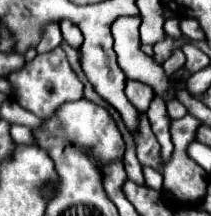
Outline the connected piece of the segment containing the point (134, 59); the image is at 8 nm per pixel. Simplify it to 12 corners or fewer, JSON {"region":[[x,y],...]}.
{"region":[[140,17],[114,21],[114,51],[128,79],[174,99],[162,65],[140,49]]}

